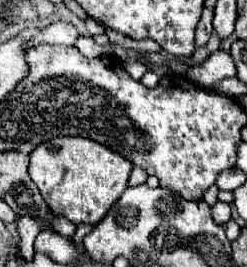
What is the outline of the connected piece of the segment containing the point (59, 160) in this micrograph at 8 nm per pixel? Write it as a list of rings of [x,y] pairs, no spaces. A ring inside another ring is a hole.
[[[56,137],[40,143],[30,153],[28,173],[52,213],[62,215],[76,225],[96,225],[128,187],[132,163],[92,139]]]

